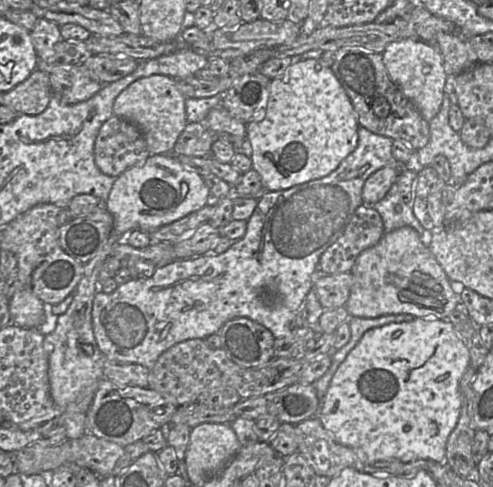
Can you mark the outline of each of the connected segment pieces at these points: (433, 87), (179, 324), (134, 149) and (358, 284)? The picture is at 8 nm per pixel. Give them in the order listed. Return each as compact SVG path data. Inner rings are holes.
M404 38L389 43L382 57L390 79L412 101L423 118L430 122L441 108L447 78L437 47L418 39Z
M359 126L358 144L355 150L350 153L329 175L321 179L312 180L304 184L294 186L287 190L266 191L264 195L258 199L257 206L252 216L247 221L245 235L240 240L235 241L225 252L221 254L207 253L198 257L176 260L163 267L156 267L155 272L151 277L140 279L132 278L128 282L118 285L117 289L110 294L106 294L103 293L103 291L98 290L94 296L92 304L92 327L97 345L104 357L112 361L140 364L151 369L155 365L158 357L175 344L189 339L206 339L208 336L218 333L227 321L239 317L249 318L268 329L275 338L282 338L290 332L291 322L294 319L296 312L303 304L305 304L308 312L307 324L310 326L317 326L320 316L325 311L318 300L316 290L313 286L316 277L322 274L318 268L320 256L342 235L357 207L364 203L362 199L362 189L368 177L383 167L400 169L401 165L392 155L392 144L393 139L390 137L372 133L365 127ZM269 284L274 284L281 295L281 303L272 308L265 306L258 296L258 289Z
M113 115L95 141L95 163L108 176L118 177L151 156L144 135L133 123Z
M410 226L385 233L376 245L357 257L350 272L353 285L345 307L351 316L376 318L407 313L446 319L460 302L456 285L451 283L422 235Z

